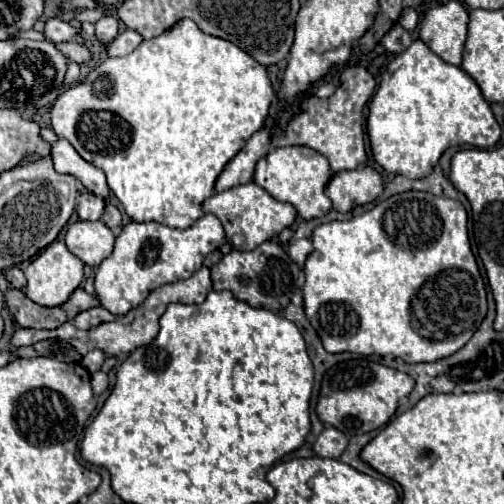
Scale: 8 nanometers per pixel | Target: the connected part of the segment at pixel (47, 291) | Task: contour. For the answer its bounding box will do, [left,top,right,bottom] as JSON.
[25,240,83,308]

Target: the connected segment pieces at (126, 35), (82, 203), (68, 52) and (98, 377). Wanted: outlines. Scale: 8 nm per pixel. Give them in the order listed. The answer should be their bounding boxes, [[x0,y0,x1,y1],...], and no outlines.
[[107,30,143,56],[77,192,105,220],[55,42,91,64],[91,372,109,396]]

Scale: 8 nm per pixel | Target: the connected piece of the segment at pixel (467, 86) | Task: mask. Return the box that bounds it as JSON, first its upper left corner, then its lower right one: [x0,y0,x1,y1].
[367,40,501,178]

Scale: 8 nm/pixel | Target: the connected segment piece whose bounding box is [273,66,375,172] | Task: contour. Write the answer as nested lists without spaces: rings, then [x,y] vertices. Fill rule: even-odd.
[[[347,68],[341,74],[341,86],[329,98],[309,96],[301,102],[301,110],[291,118],[283,136],[273,140],[273,146],[309,146],[329,158],[331,170],[355,170],[367,160],[363,140],[363,108],[375,92],[375,78],[365,68]]]

